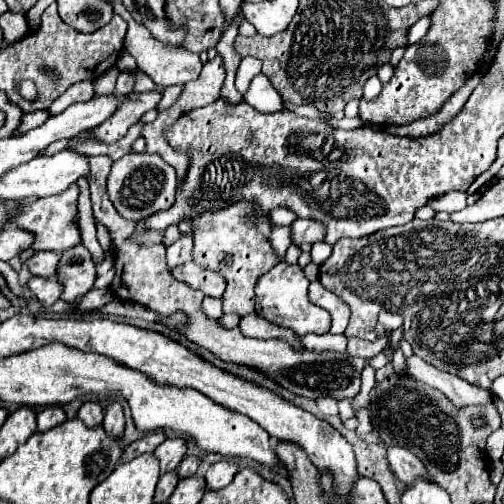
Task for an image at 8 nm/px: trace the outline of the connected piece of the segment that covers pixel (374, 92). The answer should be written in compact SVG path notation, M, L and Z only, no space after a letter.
M371 76L369 80L367 80L367 84L365 84L365 94L363 94L363 98L365 100L375 100L379 94L381 94L381 82L379 82L379 78L377 76Z

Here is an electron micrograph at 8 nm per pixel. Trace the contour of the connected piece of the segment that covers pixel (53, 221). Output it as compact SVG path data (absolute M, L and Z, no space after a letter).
M71 184L71 188L67 188L61 194L47 196L47 198L37 198L37 200L27 202L11 218L11 222L17 222L19 228L25 228L25 230L35 234L35 242L33 242L35 250L55 250L55 252L69 250L69 248L81 244L81 234L79 234L79 228L75 224L77 198L79 198L79 186Z

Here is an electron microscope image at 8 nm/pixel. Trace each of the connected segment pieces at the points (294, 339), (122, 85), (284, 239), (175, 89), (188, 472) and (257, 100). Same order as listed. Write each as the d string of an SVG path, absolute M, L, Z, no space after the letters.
M251 314L251 316L245 316L243 322L239 324L239 328L243 330L245 336L249 338L277 338L277 340L285 340L289 342L293 348L305 348L301 338L289 330L289 328L281 328L277 324L271 324L267 322L263 316L257 316L257 314Z
M121 72L119 78L117 78L115 94L127 94L127 92L131 92L133 86L135 86L135 78L137 78L137 74L133 74L133 72Z
M273 228L273 234L269 238L273 250L277 252L277 256L283 260L285 258L285 250L291 246L291 238L289 238L289 228Z
M169 86L169 88L165 88L163 98L161 98L161 102L159 102L159 106L156 109L160 112L161 110L171 108L177 102L177 98L183 94L183 88L185 86Z
M191 456L183 458L183 460L181 460L181 464L179 464L179 468L177 468L179 478L193 476L193 474L195 474L195 470L197 470L197 466L199 466L199 460L197 460L197 458L191 458Z
M262 73L253 78L251 86L245 94L245 102L255 106L259 112L267 112L267 114L287 110L279 92L271 86L271 82Z

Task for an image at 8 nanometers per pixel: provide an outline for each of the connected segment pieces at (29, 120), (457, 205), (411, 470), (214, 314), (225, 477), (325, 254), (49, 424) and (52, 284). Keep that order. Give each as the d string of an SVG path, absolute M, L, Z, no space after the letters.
M37 110L37 112L31 112L31 114L25 114L23 120L21 120L21 126L15 130L15 134L25 134L37 126L41 126L47 118L49 118L49 110Z
M451 190L451 192L445 192L441 196L433 196L431 200L427 200L427 204L435 210L435 212L457 212L457 210L463 210L467 206L467 194L461 192L461 190Z
M389 446L387 448L387 460L389 460L389 466L391 470L395 472L395 476L403 482L403 484L411 484L417 476L429 480L427 476L427 470L423 468L423 462L413 456L407 448L403 446Z
M205 296L205 298L203 298L203 314L209 316L209 318L219 318L219 316L223 314L223 310L221 310L221 302L215 300L215 298Z
M221 460L217 464L213 464L207 474L205 474L205 482L207 482L207 488L209 490L221 490L225 488L233 476L237 474L237 464L235 462L229 462L229 460Z
M315 242L313 250L311 250L311 258L315 264L323 264L331 256L331 252L333 252L333 246L329 246L325 242Z
M49 406L49 408L43 408L39 414L37 414L37 430L43 432L43 430L51 430L59 424L65 422L65 412L61 406Z
M31 276L27 286L31 288L31 292L37 296L37 300L49 308L53 306L59 296L63 294L63 284L59 284L55 278L37 278L37 276Z

